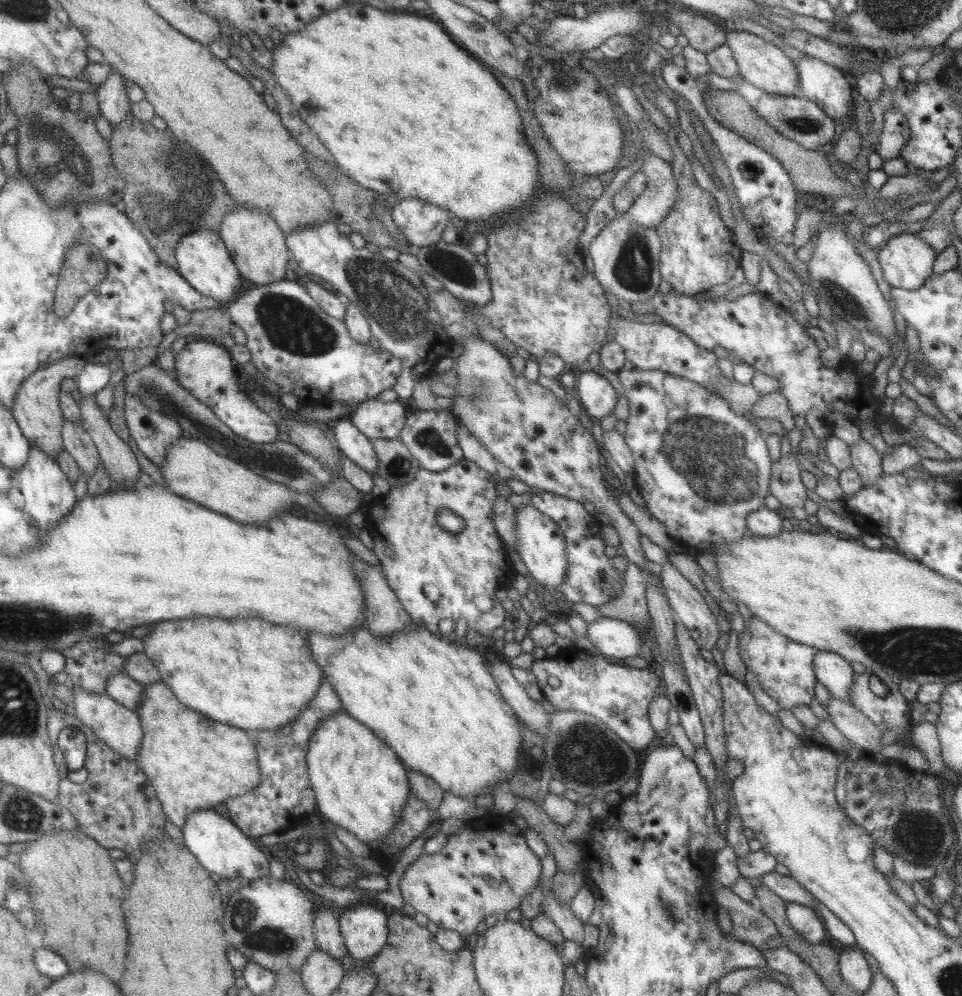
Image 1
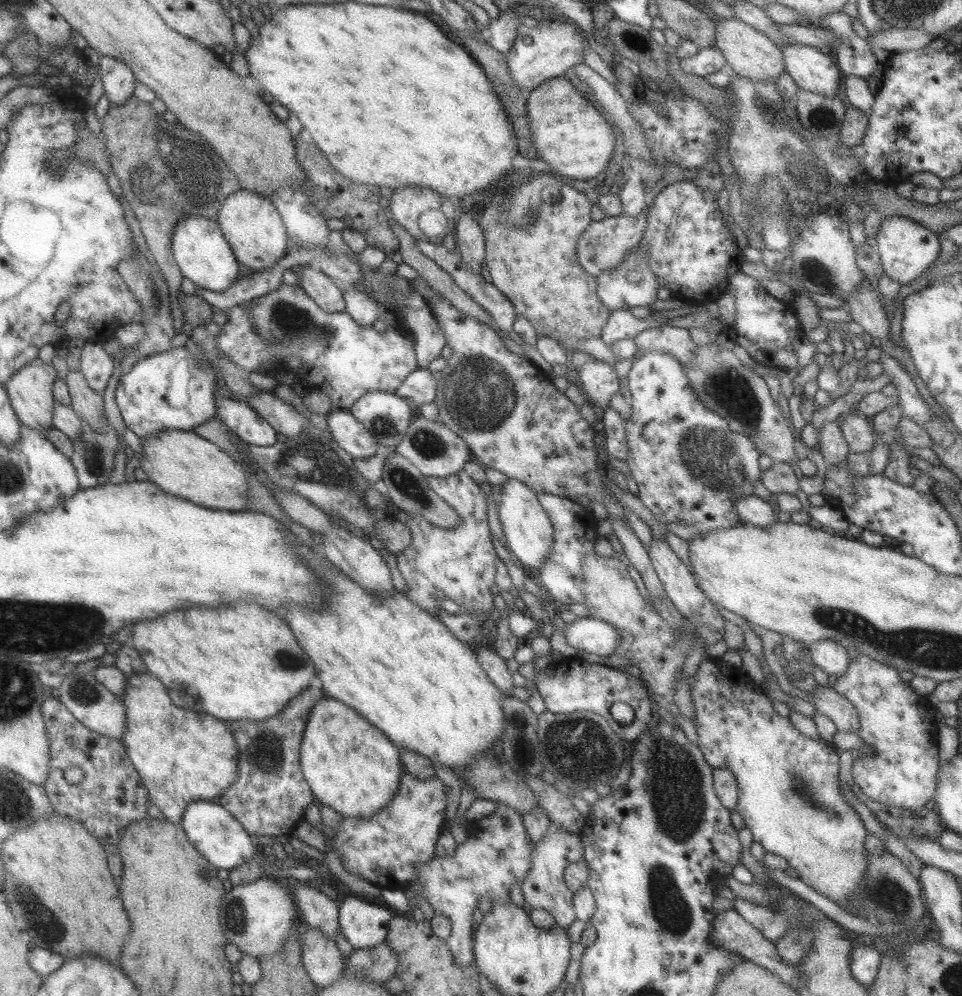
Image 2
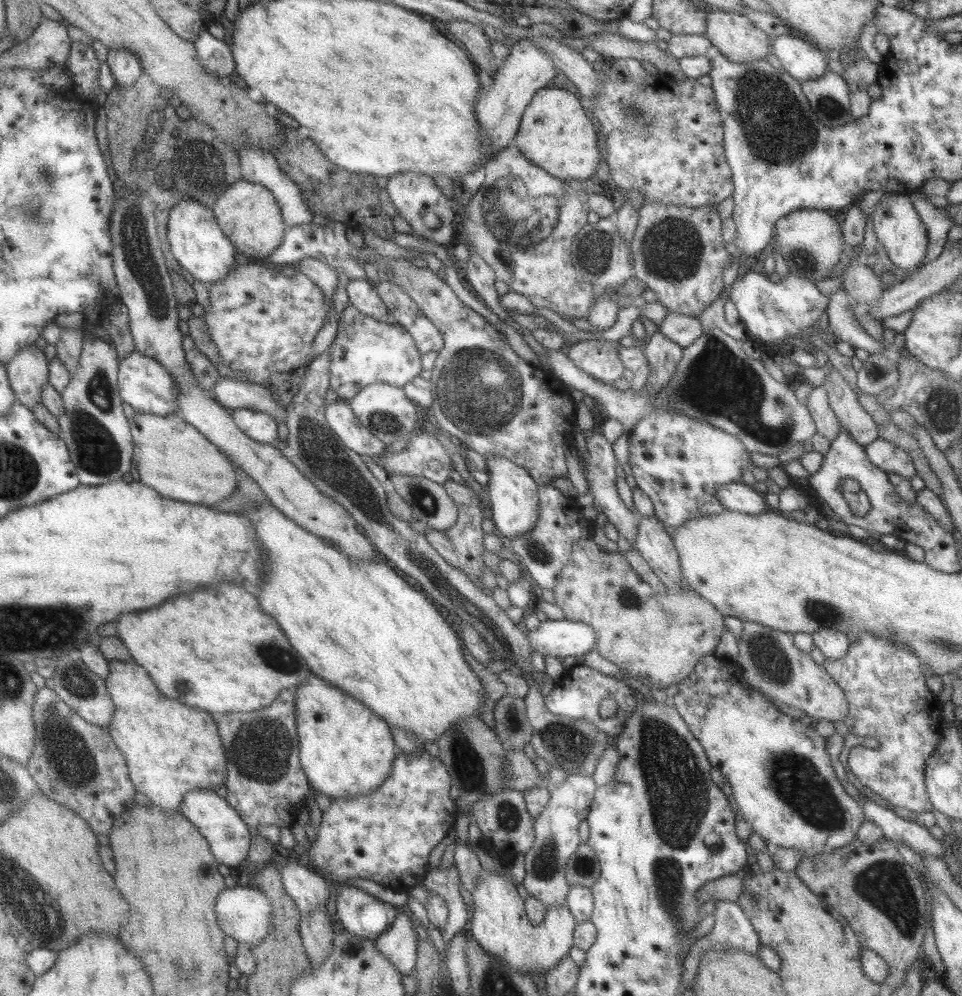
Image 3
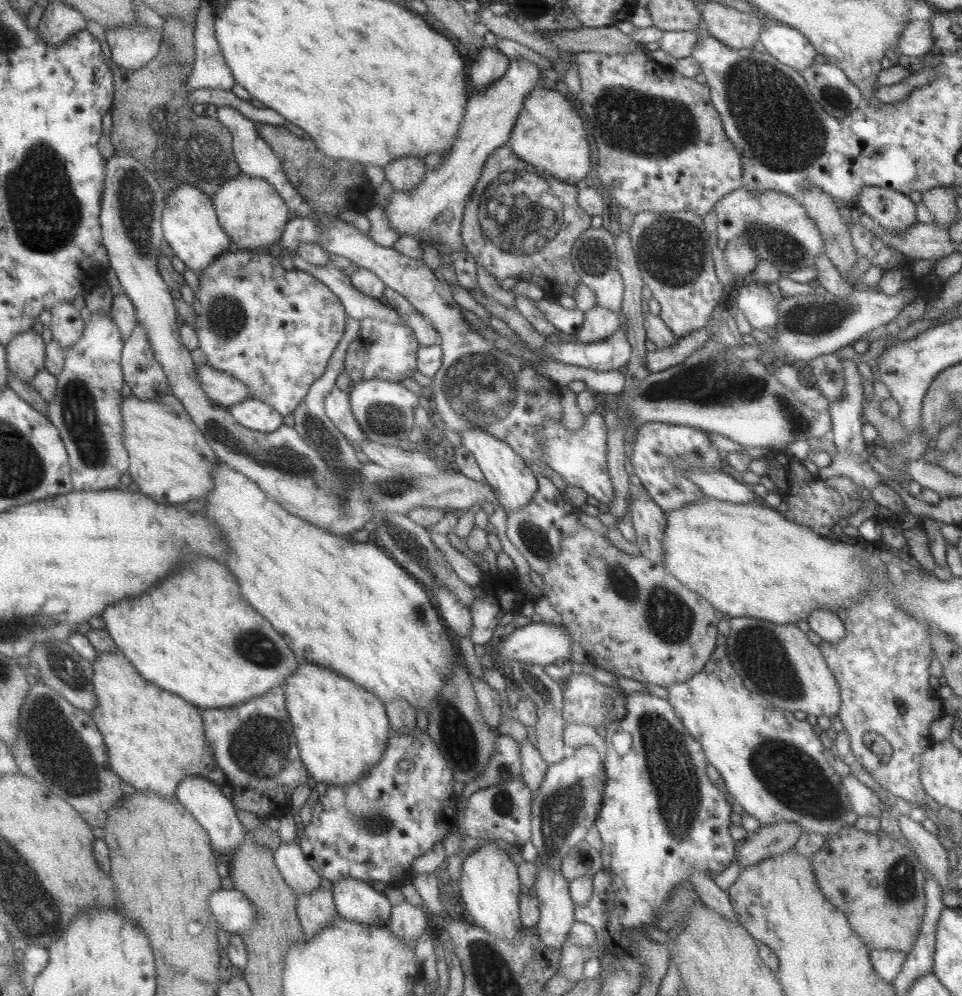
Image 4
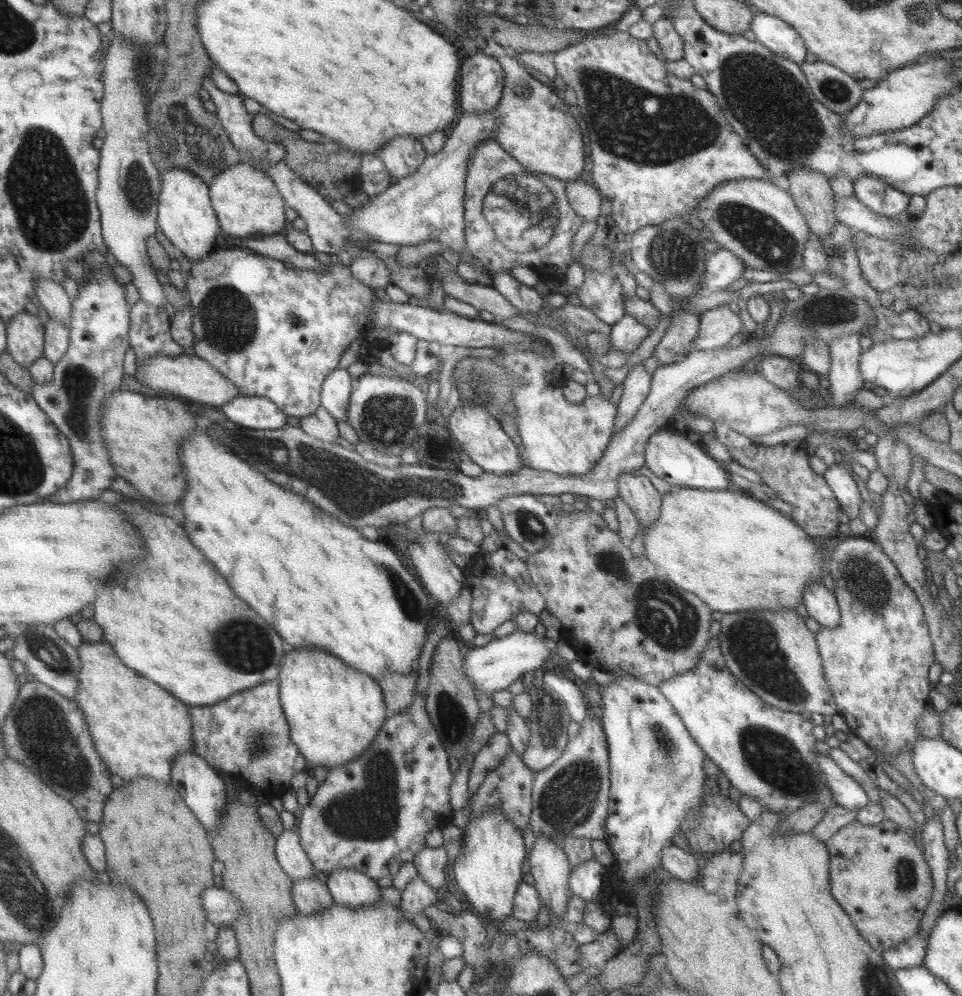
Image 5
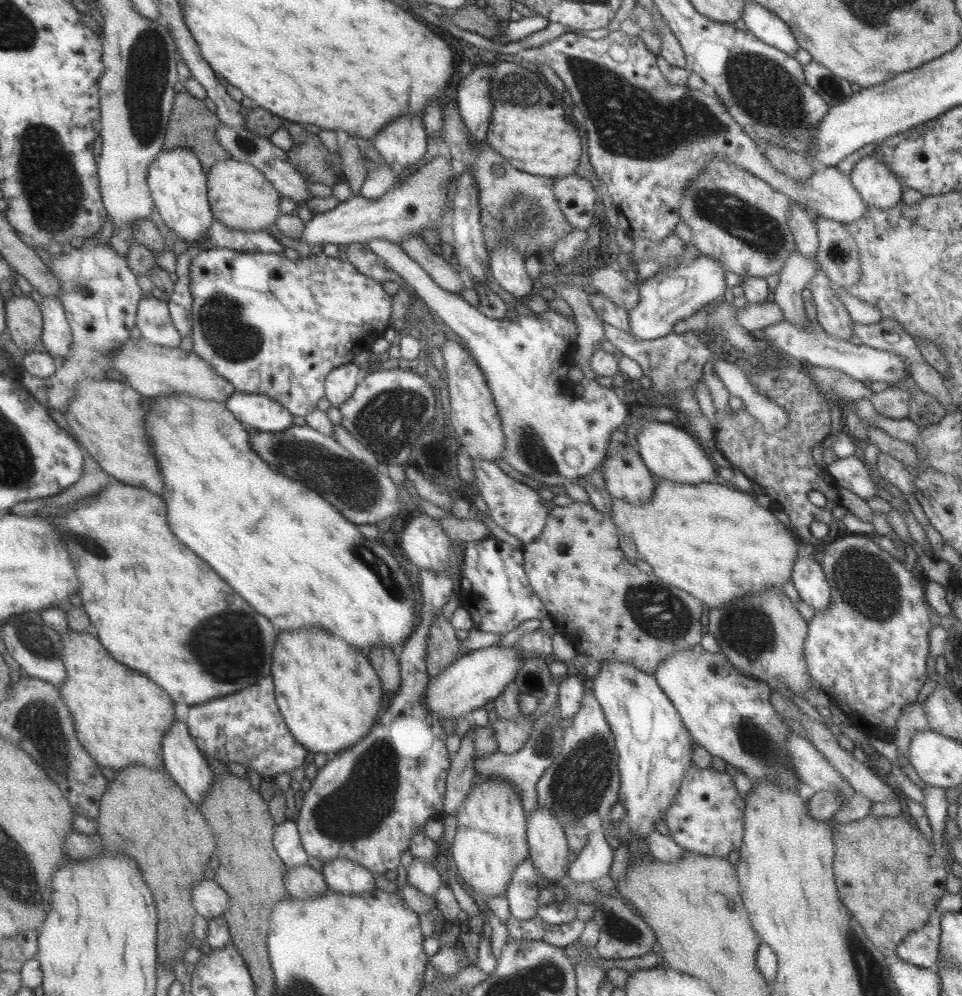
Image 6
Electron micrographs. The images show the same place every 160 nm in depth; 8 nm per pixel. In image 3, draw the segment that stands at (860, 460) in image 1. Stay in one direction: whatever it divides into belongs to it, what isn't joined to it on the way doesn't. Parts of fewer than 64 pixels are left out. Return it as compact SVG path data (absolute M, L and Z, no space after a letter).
M831 368L821 386L826 388L829 408L838 420L838 424L855 443L864 448L878 438L873 419L861 409L855 390L849 386L841 372Z

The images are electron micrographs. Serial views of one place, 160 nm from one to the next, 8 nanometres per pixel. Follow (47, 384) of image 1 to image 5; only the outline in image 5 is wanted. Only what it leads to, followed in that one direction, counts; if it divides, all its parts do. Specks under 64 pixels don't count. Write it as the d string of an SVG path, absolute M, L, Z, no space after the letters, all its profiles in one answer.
M23 311L6 326L6 352L17 364L28 368L42 357L44 327L37 316Z

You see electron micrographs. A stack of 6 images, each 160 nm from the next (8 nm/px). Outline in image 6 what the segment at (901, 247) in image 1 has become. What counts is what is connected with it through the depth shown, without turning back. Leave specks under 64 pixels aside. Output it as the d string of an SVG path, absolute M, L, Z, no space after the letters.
M872 154L857 160L849 173L849 180L867 205L891 209L901 202L902 186L897 177Z

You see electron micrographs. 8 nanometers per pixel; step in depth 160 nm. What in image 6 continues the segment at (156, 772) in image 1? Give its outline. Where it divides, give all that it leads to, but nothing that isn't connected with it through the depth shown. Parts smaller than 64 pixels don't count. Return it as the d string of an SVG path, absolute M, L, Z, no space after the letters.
M68 630L60 639L65 680L58 688L82 748L99 767L114 771L136 764L161 767L161 741L174 721L171 697L149 678L113 660L92 631Z

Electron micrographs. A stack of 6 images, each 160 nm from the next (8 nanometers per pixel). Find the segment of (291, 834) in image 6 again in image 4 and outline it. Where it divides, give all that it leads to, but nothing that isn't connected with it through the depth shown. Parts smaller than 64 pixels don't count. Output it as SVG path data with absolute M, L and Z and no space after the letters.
M280 843L272 855L279 875L296 896L309 895L320 888L320 877L309 866L299 845Z

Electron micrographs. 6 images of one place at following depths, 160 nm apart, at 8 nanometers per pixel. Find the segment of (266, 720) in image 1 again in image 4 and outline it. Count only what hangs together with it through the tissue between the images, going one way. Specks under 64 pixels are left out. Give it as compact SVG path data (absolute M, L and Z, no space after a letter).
M207 556L205 558L196 558L195 560L186 560L180 566L183 566L183 568L177 570L177 574L173 574L171 580L163 580L161 584L157 584L147 594L141 594L141 596L131 598L131 600L121 600L121 602L117 602L113 606L107 606L101 613L100 618L104 622L104 629L109 633L111 640L116 644L118 650L125 655L125 658L137 670L139 676L167 692L173 692L174 695L181 696L185 702L196 706L200 710L237 705L265 694L270 688L283 686L286 679L297 671L299 660L289 646L287 646L285 639L272 626L269 626L269 622L265 618L261 618L249 606L248 602L245 602L245 598L243 598L239 588L239 583L234 578L233 573L225 568L222 563L218 563L216 560Z

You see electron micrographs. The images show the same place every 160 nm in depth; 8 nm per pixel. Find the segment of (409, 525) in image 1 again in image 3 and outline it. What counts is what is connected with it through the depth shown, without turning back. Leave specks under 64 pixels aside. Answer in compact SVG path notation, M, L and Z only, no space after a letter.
M447 479L440 485L455 503L458 515L455 524L445 531L428 528L424 534L425 539L427 539L431 548L442 556L445 562L448 562L451 566L458 568L463 574L466 574L466 577L470 581L475 580L475 578L481 580L482 570L486 566L483 560L484 532L481 529L481 520L483 520L484 516L488 515L488 512L478 500L478 496L475 492L469 487L459 484L452 479Z

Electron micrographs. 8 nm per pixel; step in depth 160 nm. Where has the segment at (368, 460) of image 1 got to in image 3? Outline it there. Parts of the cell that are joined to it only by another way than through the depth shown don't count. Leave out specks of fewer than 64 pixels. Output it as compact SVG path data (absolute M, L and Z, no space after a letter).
M337 399L326 404L324 418L345 448L358 456L378 457L384 451L381 443L365 426L362 426L350 410L348 401Z

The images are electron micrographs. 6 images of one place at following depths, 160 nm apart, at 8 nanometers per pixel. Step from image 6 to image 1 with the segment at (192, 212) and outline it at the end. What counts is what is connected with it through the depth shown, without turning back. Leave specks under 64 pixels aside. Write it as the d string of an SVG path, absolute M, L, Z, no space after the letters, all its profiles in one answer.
M204 228L189 230L176 243L174 257L176 271L201 296L207 296L222 304L229 304L242 293L241 275L217 232Z

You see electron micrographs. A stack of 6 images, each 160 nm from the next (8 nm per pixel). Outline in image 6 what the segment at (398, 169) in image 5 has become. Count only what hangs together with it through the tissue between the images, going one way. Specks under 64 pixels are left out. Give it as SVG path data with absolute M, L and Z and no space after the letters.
M402 114L388 122L372 141L387 165L397 164L405 168L423 158L425 139L422 117L418 114Z

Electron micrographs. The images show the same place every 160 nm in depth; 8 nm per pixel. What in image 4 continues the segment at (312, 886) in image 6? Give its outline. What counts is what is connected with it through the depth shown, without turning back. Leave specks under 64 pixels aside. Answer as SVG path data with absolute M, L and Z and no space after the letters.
M320 887L309 895L297 895L296 899L296 916L304 940L309 941L335 917L332 892Z

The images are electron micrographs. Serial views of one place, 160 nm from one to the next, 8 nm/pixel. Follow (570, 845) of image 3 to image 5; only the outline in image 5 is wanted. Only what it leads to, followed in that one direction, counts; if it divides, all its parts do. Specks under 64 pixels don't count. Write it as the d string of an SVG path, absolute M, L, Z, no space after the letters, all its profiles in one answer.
M589 710L577 735L568 739L564 751L547 768L535 771L530 794L530 828L534 836L546 836L559 848L565 838L604 840L607 818L609 767L608 748L599 714Z

